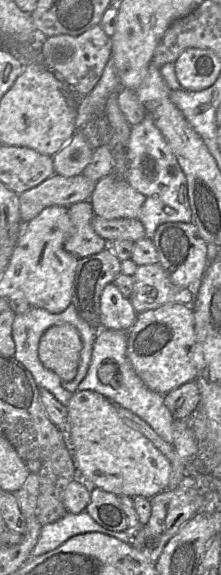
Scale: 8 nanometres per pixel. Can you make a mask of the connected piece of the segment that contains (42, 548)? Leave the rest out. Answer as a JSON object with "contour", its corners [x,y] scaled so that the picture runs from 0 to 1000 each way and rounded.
{"contour":[[[380,887],[348,894],[303,892],[285,901],[190,915],[140,965],[145,969],[195,965],[253,955],[321,934],[394,925],[480,929],[575,944],[593,944],[602,937],[597,920],[548,925],[489,922],[430,908]]]}

